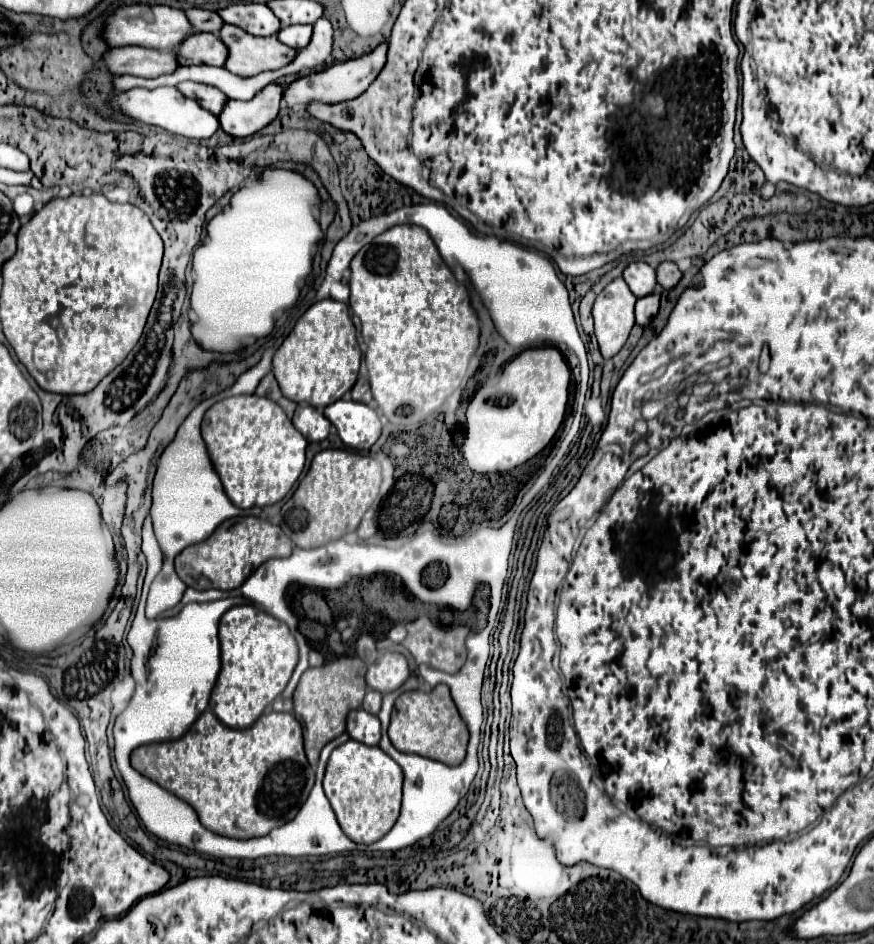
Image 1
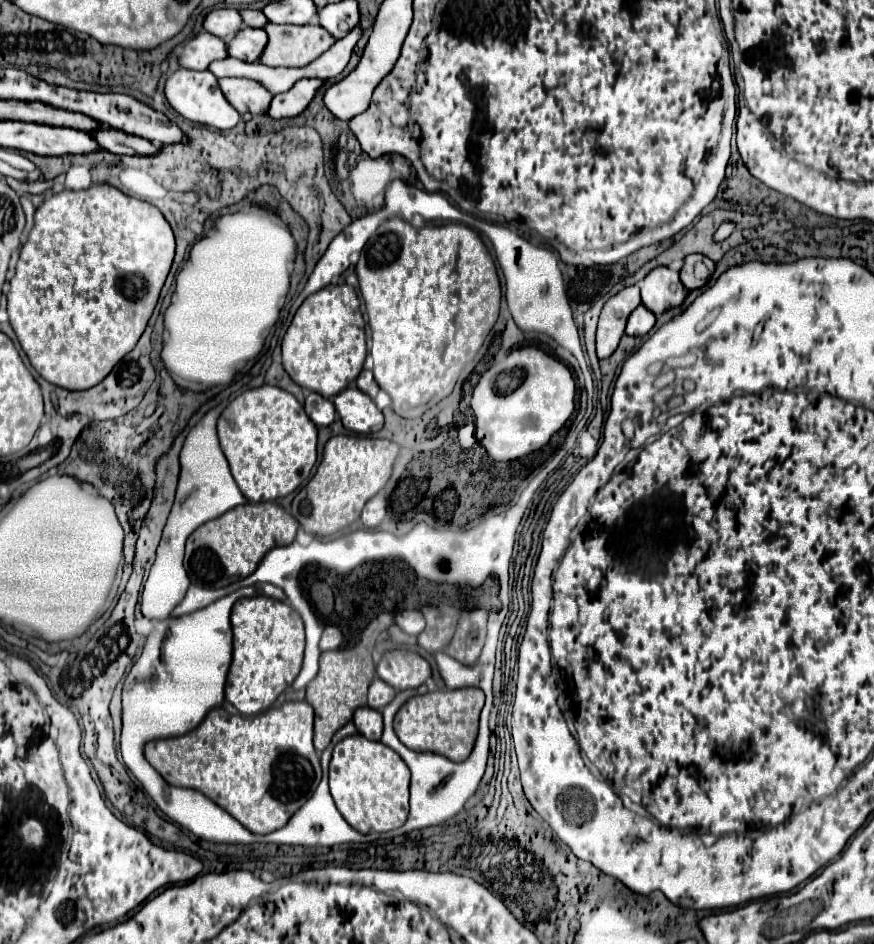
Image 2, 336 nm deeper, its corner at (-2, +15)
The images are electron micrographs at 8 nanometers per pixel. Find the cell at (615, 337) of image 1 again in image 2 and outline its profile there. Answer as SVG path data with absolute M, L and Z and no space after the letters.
M631 286L613 296L601 310L599 316L599 328L597 328L597 356L599 360L609 358L625 330L625 322L629 314L641 304L639 288Z

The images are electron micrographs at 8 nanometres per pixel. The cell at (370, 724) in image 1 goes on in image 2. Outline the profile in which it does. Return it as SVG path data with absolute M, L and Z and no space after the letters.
M363 706L355 712L353 722L355 722L357 730L369 740L379 740L383 734L383 716L379 710Z

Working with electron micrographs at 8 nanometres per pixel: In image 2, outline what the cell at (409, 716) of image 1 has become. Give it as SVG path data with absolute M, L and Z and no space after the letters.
M481 688L439 690L425 696L415 696L395 716L395 732L399 740L415 752L435 752L453 762L463 762L475 744L479 728L479 712L485 704Z

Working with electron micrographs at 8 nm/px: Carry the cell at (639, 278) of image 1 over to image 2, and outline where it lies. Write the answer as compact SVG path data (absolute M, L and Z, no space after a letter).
M655 268L641 282L641 298L643 306L651 310L655 316L661 316L669 308L677 308L683 304L687 296L685 286L679 280L679 272L669 268Z

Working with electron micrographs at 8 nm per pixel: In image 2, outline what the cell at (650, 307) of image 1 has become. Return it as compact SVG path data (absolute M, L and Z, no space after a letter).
M639 306L635 312L631 312L625 334L627 336L645 336L653 328L653 324L655 324L655 316L651 316L651 312L645 306Z

